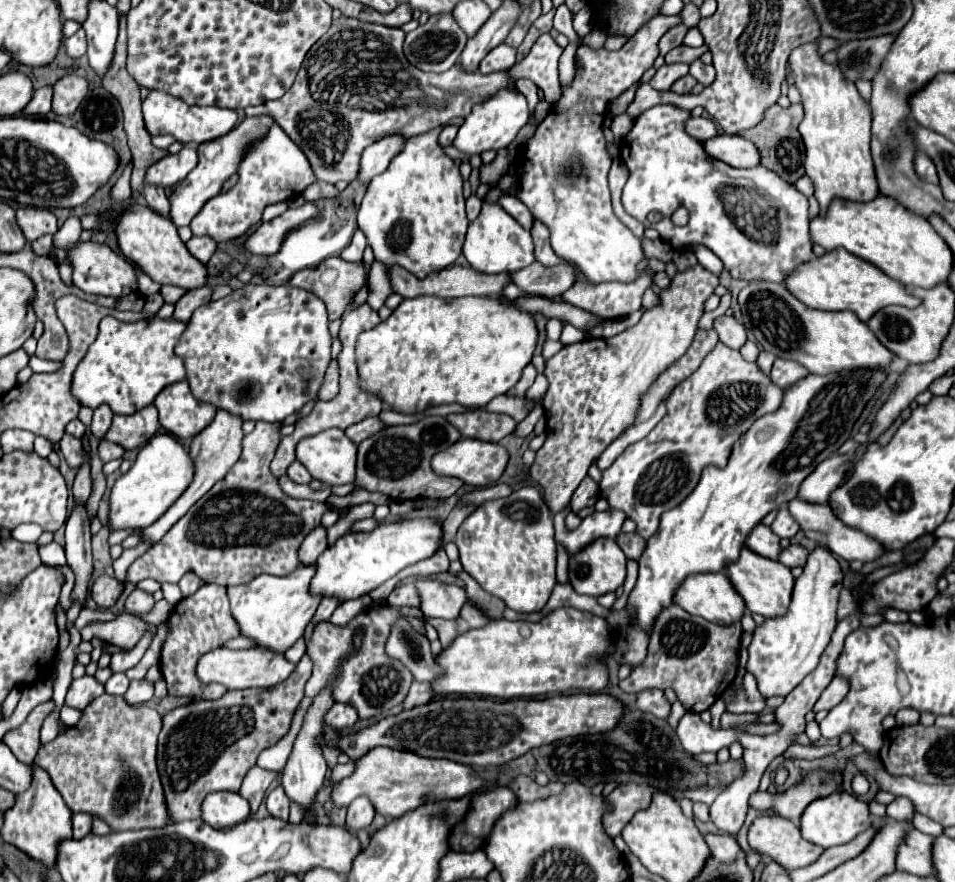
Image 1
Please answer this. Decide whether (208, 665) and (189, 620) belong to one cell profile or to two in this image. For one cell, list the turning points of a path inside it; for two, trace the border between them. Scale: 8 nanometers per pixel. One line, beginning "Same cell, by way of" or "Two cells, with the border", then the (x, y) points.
Two cells, with the border (223, 646), (201, 656), (196, 667), (196, 675), (202, 684), (222, 684), (228, 691)

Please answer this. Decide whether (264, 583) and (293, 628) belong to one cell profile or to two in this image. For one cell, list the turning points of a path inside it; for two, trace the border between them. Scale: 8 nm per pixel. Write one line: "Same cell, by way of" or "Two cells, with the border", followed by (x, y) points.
Same cell, by way of (277, 606)

